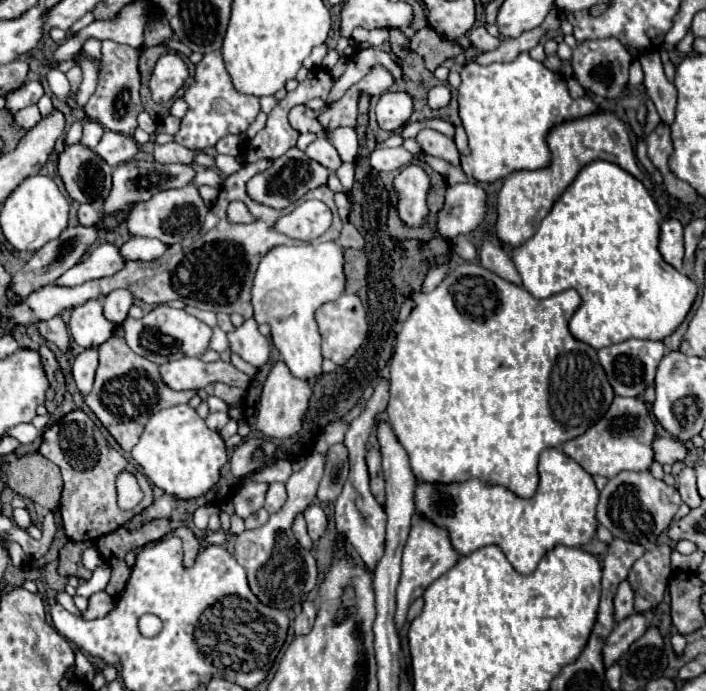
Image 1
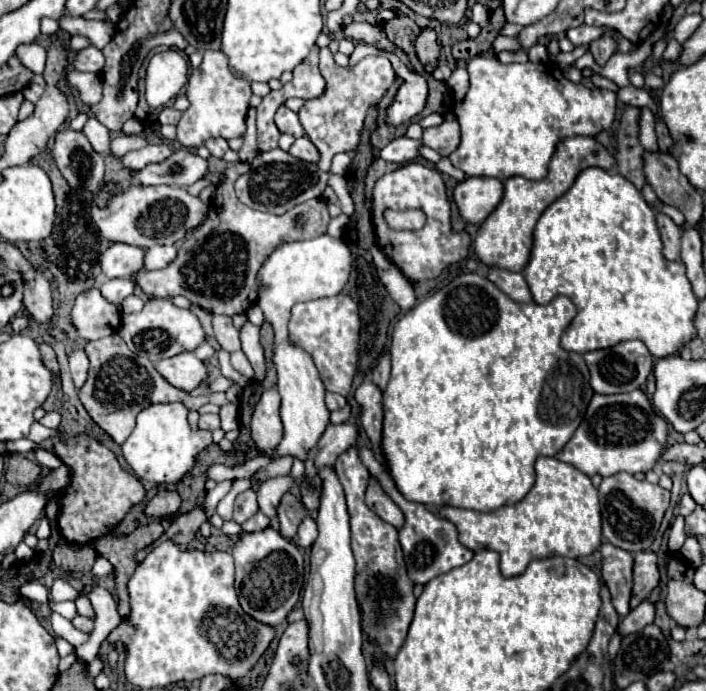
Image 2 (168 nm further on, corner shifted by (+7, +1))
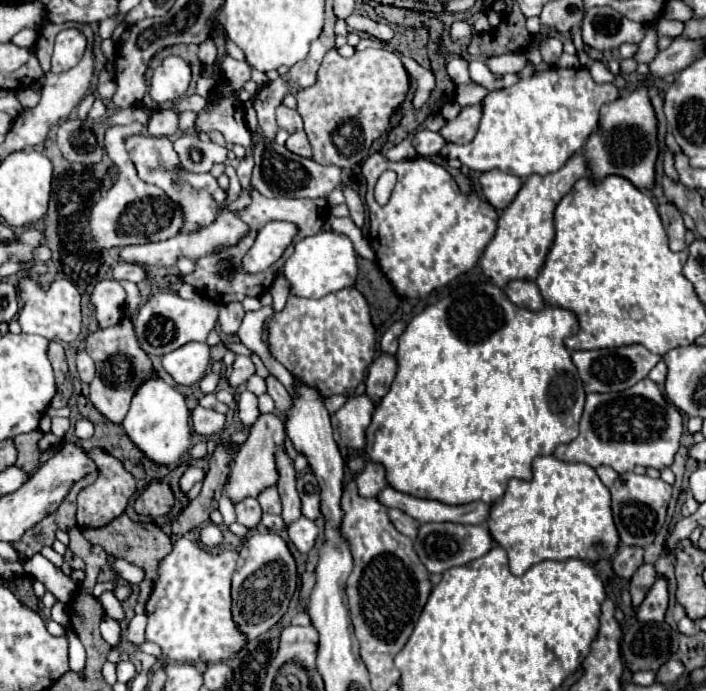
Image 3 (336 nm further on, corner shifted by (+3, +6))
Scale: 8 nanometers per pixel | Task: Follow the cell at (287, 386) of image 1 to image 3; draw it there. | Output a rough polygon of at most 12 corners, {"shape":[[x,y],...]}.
{"shape":[[261,414],[235,454],[225,494],[237,504],[273,486],[285,426]]}

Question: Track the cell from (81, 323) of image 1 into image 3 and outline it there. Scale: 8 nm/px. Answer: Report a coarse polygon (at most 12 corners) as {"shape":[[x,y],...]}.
{"shape":[[101,280],[91,292],[99,328],[121,322],[125,290]]}

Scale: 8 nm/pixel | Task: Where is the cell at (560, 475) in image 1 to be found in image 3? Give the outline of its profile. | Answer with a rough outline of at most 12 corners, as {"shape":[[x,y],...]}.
{"shape":[[533,460],[485,520],[515,576],[611,558],[611,494],[591,466]]}

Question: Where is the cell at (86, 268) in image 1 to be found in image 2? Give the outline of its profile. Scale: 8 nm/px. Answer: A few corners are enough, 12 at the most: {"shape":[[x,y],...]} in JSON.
{"shape":[[113,243],[101,255],[109,279],[143,269],[145,249]]}

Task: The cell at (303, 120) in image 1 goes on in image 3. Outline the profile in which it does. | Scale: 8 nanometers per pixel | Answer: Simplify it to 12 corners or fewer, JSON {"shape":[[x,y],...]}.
{"shape":[[283,104],[277,108],[277,124],[289,134],[303,130],[299,112]]}

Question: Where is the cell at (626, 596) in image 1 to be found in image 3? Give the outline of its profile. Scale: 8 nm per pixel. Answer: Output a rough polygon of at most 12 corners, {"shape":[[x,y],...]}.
{"shape":[[619,544],[613,572],[629,582],[641,564],[643,548]]}

